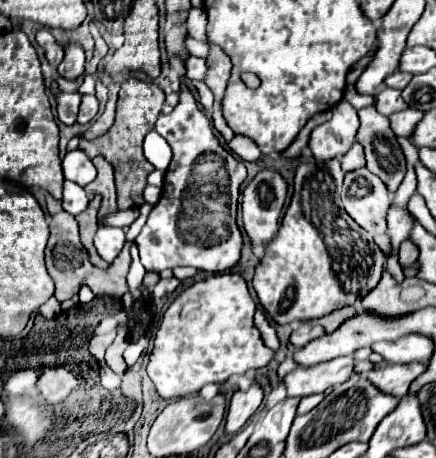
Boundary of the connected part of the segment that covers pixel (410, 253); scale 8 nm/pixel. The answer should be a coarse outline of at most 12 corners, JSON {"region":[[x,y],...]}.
{"region":[[403,241],[399,247],[399,261],[417,261],[419,249],[413,241]]}

